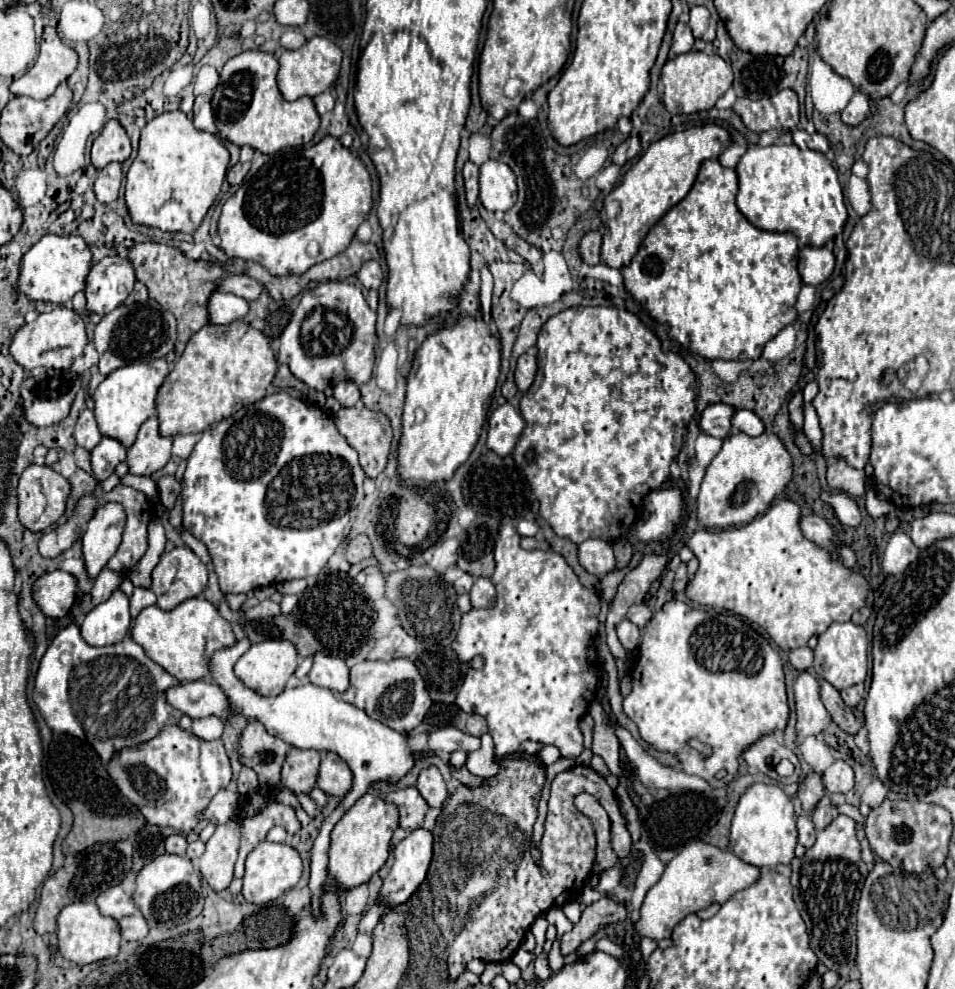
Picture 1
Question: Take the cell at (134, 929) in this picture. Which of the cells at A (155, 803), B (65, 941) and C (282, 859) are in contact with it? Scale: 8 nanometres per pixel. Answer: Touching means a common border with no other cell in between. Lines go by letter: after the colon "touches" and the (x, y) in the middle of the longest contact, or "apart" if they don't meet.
A: apart
B: touches (119, 929)
C: apart

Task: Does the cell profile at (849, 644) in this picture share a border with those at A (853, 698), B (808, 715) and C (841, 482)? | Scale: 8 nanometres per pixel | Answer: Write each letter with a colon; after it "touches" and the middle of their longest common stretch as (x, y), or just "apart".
A: touches (851, 686)
B: touches (816, 675)
C: apart

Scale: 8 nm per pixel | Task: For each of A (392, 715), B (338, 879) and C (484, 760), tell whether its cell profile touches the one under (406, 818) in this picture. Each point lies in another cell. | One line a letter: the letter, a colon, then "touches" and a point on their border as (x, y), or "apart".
A: apart
B: touches (396, 808)
C: apart

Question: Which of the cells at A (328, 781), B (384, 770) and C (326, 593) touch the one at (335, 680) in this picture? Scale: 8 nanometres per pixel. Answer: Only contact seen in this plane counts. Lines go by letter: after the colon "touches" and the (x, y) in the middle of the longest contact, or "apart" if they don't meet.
A: apart
B: touches (324, 686)
C: touches (328, 654)

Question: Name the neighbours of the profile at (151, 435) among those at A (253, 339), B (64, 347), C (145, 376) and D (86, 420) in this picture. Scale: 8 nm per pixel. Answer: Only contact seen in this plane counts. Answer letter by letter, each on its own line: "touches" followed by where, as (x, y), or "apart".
A: touches (159, 430)
B: apart
C: touches (139, 428)
D: apart

